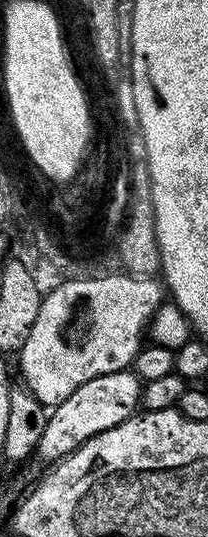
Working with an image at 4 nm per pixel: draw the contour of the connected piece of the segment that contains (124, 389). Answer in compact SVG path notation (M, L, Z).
M129 370L93 377L81 384L66 400L52 409L43 436L37 445L38 457L60 460L77 450L91 436L125 422L134 415L140 405L142 387L140 378Z

